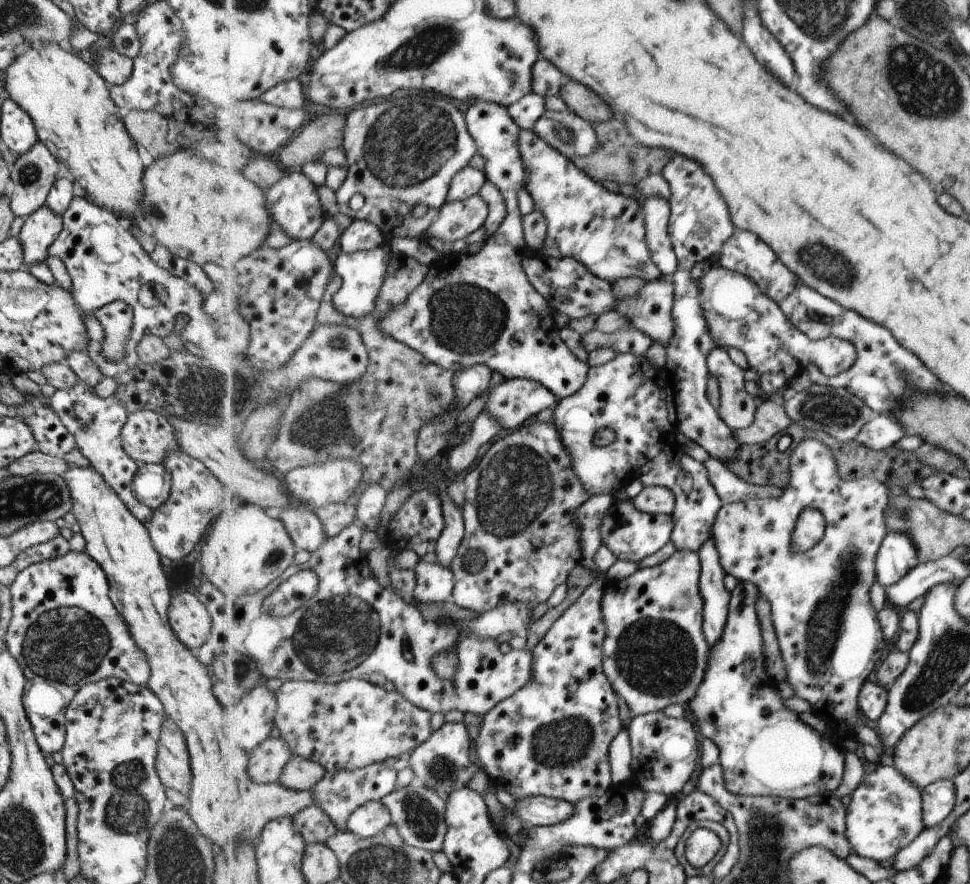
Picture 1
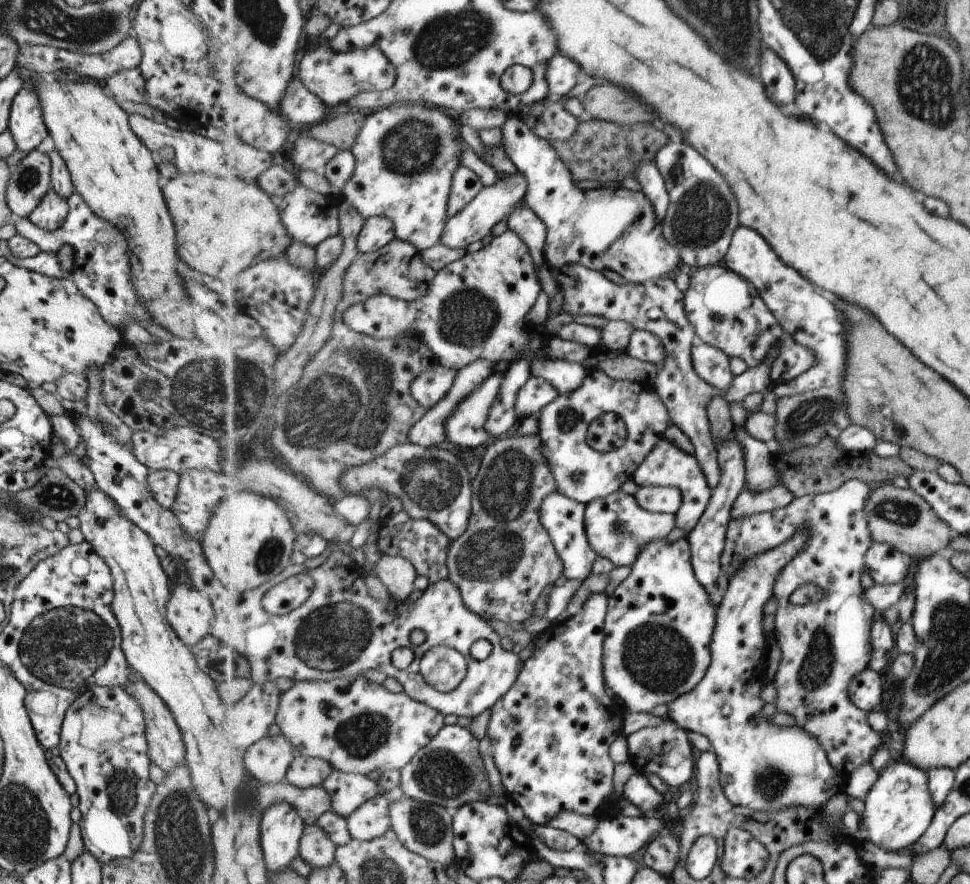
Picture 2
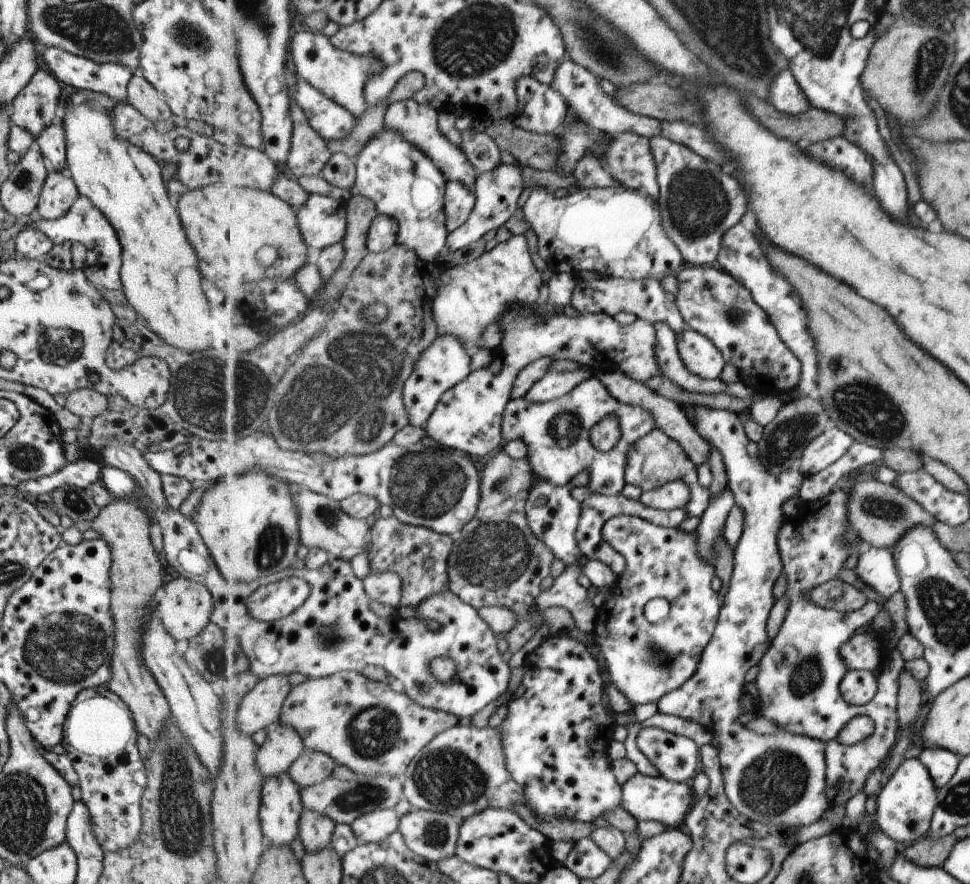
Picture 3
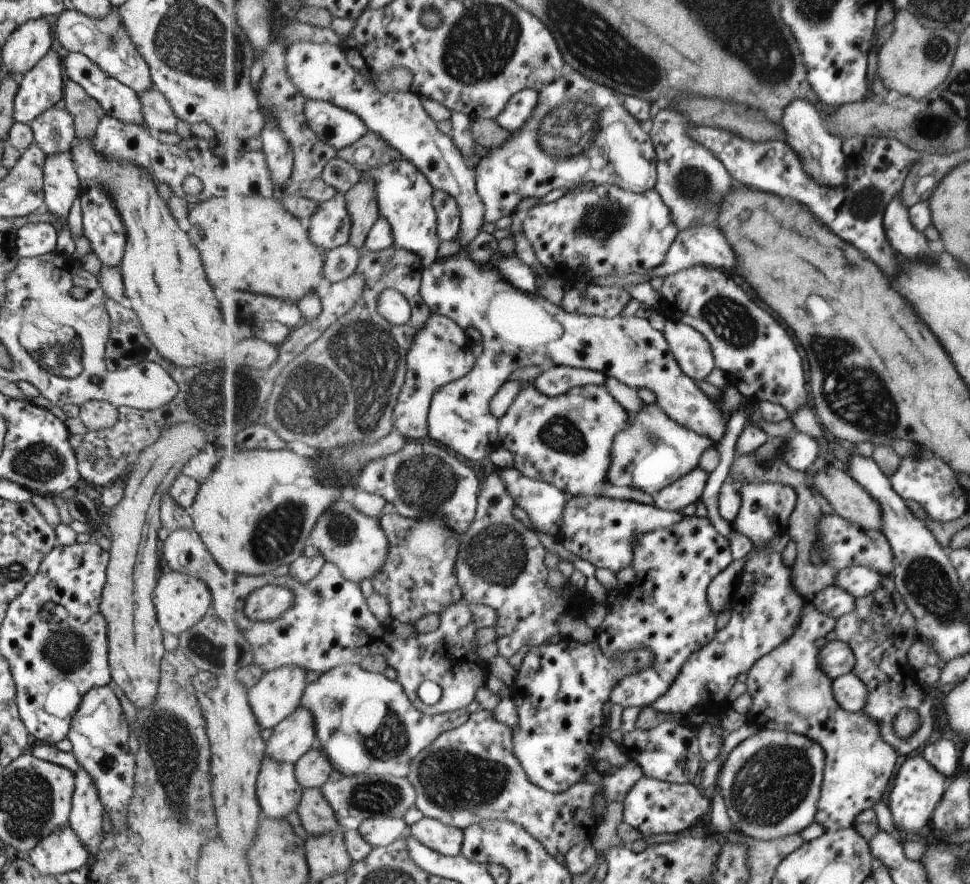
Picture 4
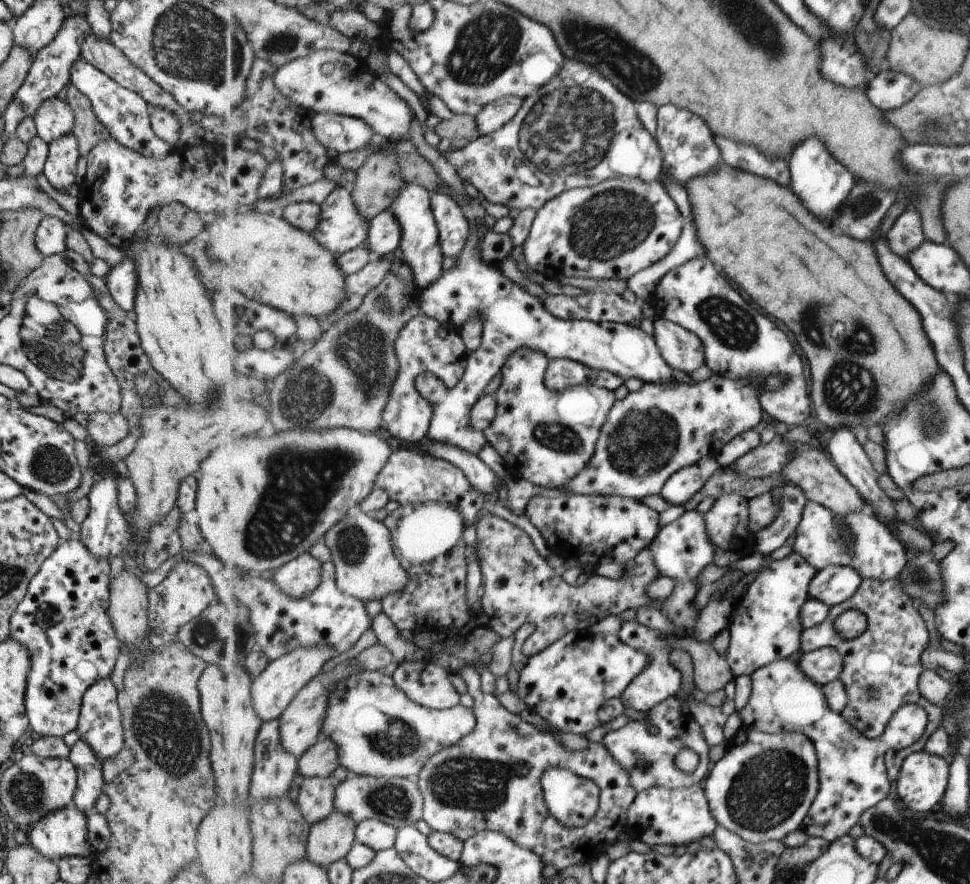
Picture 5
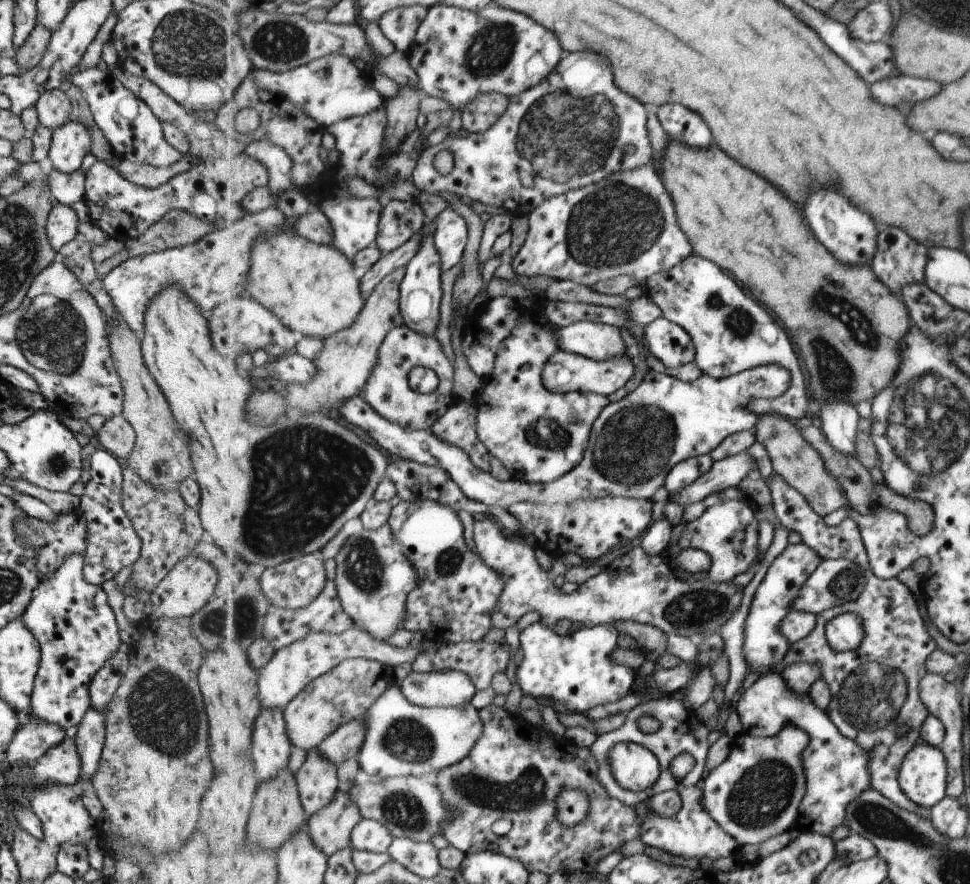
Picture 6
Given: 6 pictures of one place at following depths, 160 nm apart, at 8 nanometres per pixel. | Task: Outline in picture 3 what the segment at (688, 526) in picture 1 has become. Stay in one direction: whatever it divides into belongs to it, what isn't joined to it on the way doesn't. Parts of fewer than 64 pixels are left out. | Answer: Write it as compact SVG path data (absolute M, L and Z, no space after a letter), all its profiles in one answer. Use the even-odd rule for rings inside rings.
M655 427L643 439L633 443L632 449L628 452L626 466L626 480L629 485L635 485L644 491L652 491L664 487L673 481L685 481L692 488L692 499L687 506L688 516L702 516L710 507L709 498L711 492L699 484L699 468L688 455L684 445L676 441L663 432L659 427Z

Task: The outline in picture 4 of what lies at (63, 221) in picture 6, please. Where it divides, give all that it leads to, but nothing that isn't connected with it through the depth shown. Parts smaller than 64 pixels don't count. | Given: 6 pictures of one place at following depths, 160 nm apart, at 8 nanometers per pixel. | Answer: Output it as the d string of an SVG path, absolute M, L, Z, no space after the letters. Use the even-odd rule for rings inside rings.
M25 223L16 230L13 241L16 255L36 257L54 251L57 234L51 223Z

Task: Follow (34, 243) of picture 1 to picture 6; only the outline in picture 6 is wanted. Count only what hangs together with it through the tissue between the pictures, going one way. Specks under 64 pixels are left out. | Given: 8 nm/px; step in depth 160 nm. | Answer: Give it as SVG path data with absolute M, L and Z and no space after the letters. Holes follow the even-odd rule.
M67 120L52 131L47 153L49 167L62 173L73 172L90 148L89 129L79 121Z

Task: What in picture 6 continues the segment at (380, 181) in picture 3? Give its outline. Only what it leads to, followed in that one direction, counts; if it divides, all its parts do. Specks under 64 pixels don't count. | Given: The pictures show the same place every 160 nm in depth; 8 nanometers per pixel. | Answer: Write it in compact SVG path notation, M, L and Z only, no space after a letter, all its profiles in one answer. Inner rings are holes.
M434 234L423 237L419 252L406 265L408 271L400 286L400 309L404 316L404 325L426 337L433 337L439 326L439 306L443 298L440 262L441 255L434 243Z

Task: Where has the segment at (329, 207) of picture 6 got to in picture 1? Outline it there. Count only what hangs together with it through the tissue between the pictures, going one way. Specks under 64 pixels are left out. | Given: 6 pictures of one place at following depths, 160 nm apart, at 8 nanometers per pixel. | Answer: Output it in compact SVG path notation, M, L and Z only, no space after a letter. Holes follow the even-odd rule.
M301 170L287 173L277 184L265 191L265 202L278 230L289 234L293 239L313 239L325 220L329 217L319 202L316 185Z

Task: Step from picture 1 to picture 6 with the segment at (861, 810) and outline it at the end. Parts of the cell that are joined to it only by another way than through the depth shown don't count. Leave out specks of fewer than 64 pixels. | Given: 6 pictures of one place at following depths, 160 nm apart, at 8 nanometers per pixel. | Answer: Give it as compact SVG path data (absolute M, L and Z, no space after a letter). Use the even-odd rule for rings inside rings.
M929 743L917 744L913 752L909 752L909 760L905 759L905 768L901 769L901 788L909 792L909 800L923 808L931 808L947 796L947 759L938 746Z

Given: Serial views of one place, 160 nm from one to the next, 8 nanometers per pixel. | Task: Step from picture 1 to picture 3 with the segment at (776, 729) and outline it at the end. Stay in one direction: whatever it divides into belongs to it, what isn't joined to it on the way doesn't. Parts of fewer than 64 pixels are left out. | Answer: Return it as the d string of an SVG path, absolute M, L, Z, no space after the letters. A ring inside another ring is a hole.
M680 405L689 414L697 432L722 455L727 486L733 491L737 506L744 508L745 524L740 543L733 550L731 582L724 598L723 610L720 612L720 619L712 642L705 648L696 674L680 689L672 690L667 695L662 696L657 702L657 710L663 714L680 716L698 722L714 732L714 736L720 742L720 761L727 796L745 821L776 827L786 825L795 829L812 825L831 807L827 795L826 772L828 764L826 763L825 741L795 734L781 728L772 734L759 735L750 732L744 725L737 722L737 718L742 714L740 700L747 693L745 690L747 678L745 676L764 658L772 644L772 640L767 634L767 621L778 601L775 599L775 592L773 592L775 582L779 580L781 572L784 572L784 560L778 544L778 535L782 526L785 526L787 522L784 504L800 496L805 476L798 467L780 475L769 472L760 461L758 443L753 442L748 437L746 426L741 422L741 418L736 412L729 409L714 409L705 405L697 405L695 408Z

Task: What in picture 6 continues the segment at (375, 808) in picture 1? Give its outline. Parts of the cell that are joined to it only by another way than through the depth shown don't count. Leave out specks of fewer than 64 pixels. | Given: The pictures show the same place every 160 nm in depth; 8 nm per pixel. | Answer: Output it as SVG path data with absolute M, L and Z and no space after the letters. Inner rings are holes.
M362 818L353 829L351 846L360 851L387 853L393 841L393 834L382 822Z

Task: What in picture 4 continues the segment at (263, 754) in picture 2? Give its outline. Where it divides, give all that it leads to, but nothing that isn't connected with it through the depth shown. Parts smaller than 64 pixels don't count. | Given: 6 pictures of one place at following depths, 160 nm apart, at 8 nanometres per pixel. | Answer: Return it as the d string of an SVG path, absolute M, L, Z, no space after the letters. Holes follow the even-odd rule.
M300 705L291 716L273 729L273 736L267 741L267 755L276 761L295 765L306 752L317 746L317 738L314 714L307 707Z

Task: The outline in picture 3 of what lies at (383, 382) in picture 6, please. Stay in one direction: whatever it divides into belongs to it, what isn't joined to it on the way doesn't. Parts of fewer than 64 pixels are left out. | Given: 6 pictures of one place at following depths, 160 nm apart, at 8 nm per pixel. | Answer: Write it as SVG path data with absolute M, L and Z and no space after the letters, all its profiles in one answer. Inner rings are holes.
M439 335L434 343L422 352L404 386L404 405L409 415L409 425L421 428L427 426L441 397L472 373L471 355L461 337L457 335Z

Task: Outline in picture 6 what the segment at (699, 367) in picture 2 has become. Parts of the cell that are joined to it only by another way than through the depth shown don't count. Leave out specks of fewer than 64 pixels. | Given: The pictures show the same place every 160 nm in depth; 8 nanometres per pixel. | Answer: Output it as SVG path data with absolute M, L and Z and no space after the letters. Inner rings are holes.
M664 316L644 327L644 338L649 352L665 368L679 368L696 359L696 344L692 336L680 324Z

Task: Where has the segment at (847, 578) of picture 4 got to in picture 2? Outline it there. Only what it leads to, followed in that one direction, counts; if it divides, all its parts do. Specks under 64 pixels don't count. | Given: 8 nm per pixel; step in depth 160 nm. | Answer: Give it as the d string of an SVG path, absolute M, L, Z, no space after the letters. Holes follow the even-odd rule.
M873 541L866 556L866 568L875 584L896 585L907 576L910 560L887 543Z

